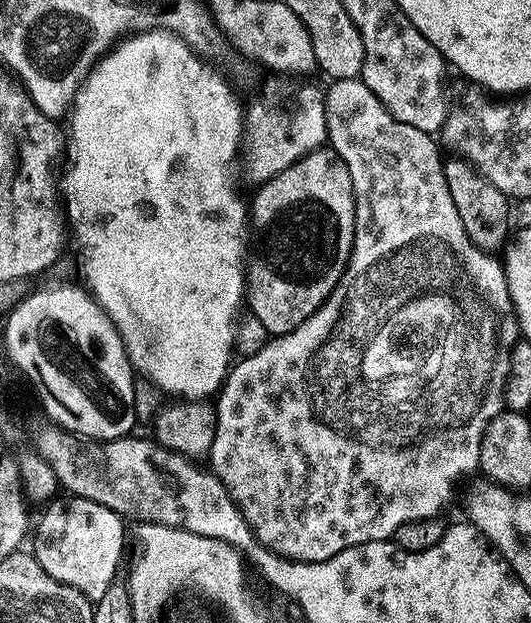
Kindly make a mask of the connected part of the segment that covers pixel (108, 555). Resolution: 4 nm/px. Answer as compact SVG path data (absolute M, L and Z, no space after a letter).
M69 493L63 496L63 499L60 499L61 497L50 499L45 504L46 512L39 519L37 516L36 526L32 531L32 539L34 535L32 554L40 569L48 573L48 577L76 589L85 599L97 601L100 597L104 597L104 593L108 593L110 587L115 586L114 574L122 563L122 550L125 547L127 550L128 547L128 527L126 531L125 525L122 524L125 523L123 516L117 515L115 511L96 501L88 501L84 497Z

